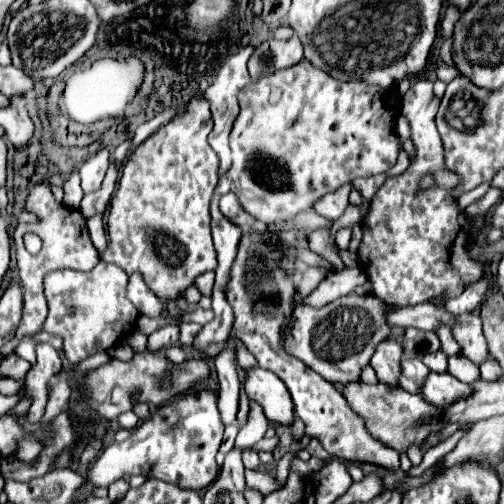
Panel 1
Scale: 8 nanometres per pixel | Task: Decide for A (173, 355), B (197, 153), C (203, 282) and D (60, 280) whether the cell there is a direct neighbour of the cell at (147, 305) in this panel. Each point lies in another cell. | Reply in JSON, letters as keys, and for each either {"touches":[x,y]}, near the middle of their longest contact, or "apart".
{"A":"apart","B":{"touches":[147,285]},"C":"apart","D":{"touches":[129,298]}}

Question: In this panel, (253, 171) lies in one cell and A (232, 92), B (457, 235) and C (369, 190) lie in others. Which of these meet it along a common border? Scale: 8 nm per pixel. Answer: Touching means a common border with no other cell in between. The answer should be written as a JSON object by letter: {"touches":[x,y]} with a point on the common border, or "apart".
{"A":{"touches":[233,124]},"B":{"touches":[399,106]},"C":{"touches":[364,177]}}

